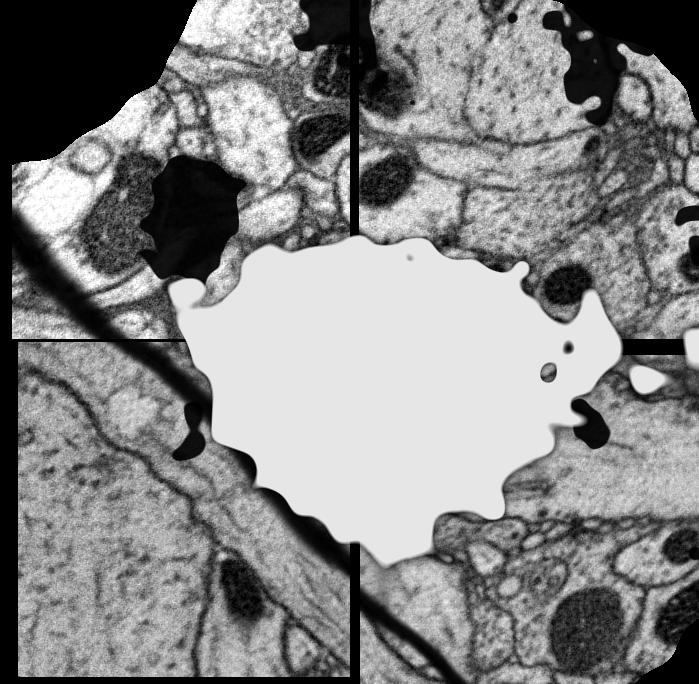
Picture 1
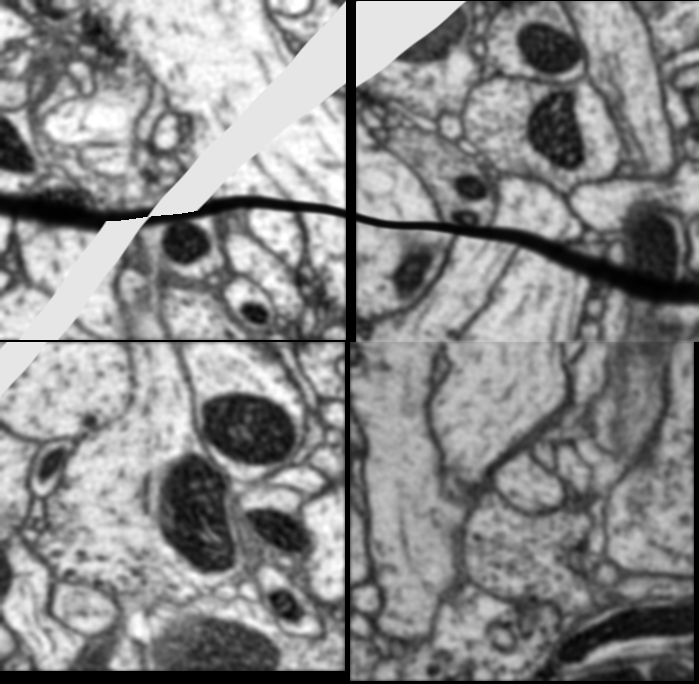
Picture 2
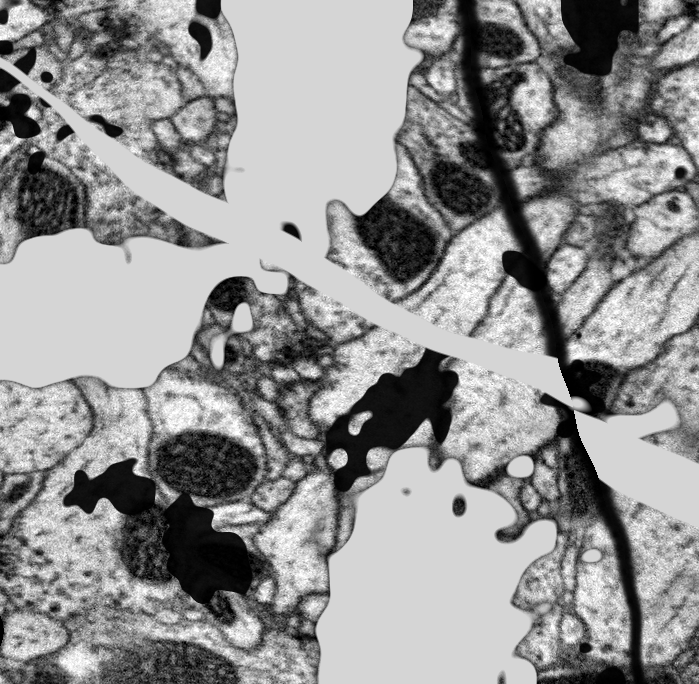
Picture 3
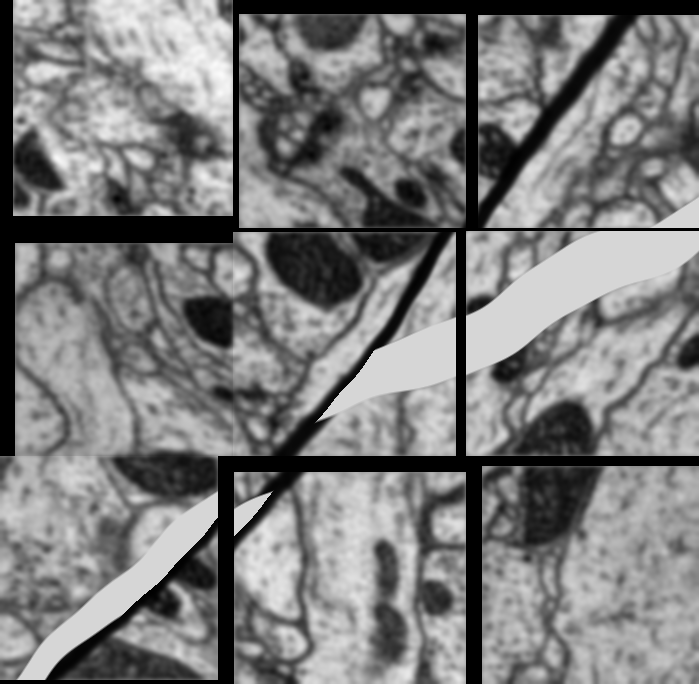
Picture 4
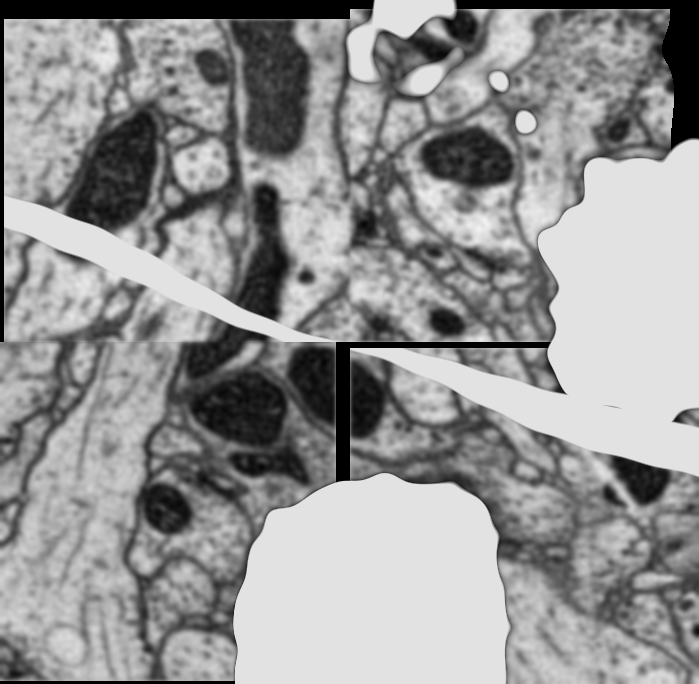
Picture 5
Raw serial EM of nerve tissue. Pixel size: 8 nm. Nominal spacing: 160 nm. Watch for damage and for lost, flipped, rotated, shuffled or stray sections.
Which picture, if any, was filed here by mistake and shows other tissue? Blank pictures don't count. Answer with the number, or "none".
none

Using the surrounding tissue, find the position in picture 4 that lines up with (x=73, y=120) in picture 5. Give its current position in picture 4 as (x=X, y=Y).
(x=601, y=553)

